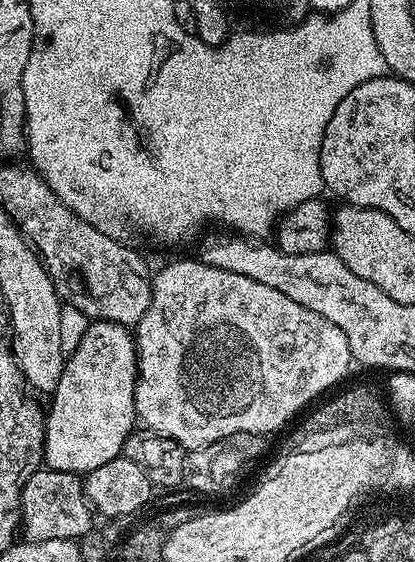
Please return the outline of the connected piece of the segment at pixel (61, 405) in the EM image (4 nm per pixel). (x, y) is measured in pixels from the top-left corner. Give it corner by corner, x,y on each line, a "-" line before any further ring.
91,321
83,329
80,344
65,359
58,386
49,399
45,448
42,457
51,470
85,476
121,455
130,434
135,433
138,348
127,327
115,322

